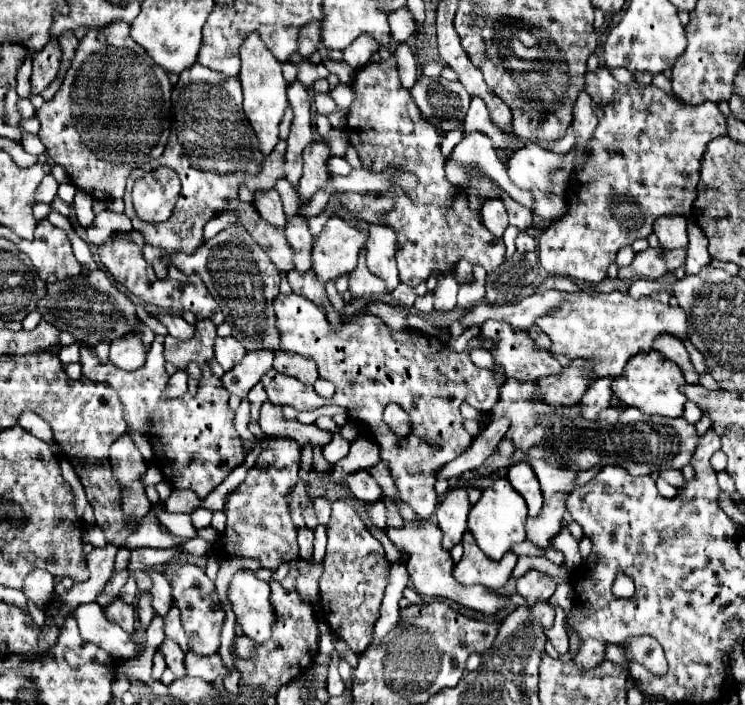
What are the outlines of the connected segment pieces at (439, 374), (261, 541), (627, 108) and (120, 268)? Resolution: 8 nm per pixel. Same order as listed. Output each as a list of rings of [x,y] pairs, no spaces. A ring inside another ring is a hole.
[[[295,293],[287,297],[279,295],[275,299],[275,311],[281,331],[281,349],[305,355],[317,363],[319,377],[329,379],[337,389],[333,397],[335,403],[347,407],[349,419],[359,427],[367,425],[361,427],[361,431],[377,439],[385,451],[385,463],[395,479],[397,499],[407,503],[419,519],[429,519],[437,505],[431,477],[435,477],[443,465],[457,459],[473,441],[461,425],[461,383],[466,374],[461,353],[443,345],[437,337],[421,335],[413,329],[411,333],[389,331],[373,314],[347,321],[335,331],[319,307]],[[389,403],[401,405],[413,419],[413,431],[407,439],[393,435],[387,423],[383,423],[383,411]]]
[[[273,435],[267,437],[261,449],[263,451],[257,455],[247,479],[227,497],[227,533],[223,535],[223,545],[233,547],[231,555],[261,559],[263,567],[277,569],[283,561],[293,561],[299,557],[297,529],[291,521],[285,495],[293,489],[299,477],[301,445],[291,437]]]
[[[607,67],[587,71],[583,91],[591,97],[599,123],[593,133],[593,141],[589,143],[587,161],[571,175],[569,189],[565,193],[569,209],[559,221],[539,235],[537,249],[539,263],[547,273],[569,275],[585,283],[601,283],[607,277],[607,267],[615,261],[617,251],[625,245],[633,245],[635,239],[647,239],[653,233],[655,219],[663,215],[691,217],[707,143],[717,137],[727,137],[729,133],[725,115],[715,103],[685,107],[675,95],[661,95],[653,87],[643,89],[637,83],[617,83]]]
[[[113,235],[109,237],[99,249],[99,263],[105,267],[105,271],[123,287],[127,287],[127,291],[135,297],[139,297],[145,305],[153,305],[161,311],[167,313],[183,313],[183,311],[191,311],[197,315],[197,319],[211,319],[215,325],[223,323],[223,313],[221,307],[217,305],[217,301],[209,295],[205,283],[201,281],[199,275],[183,275],[179,273],[175,267],[169,267],[169,277],[167,279],[157,279],[153,273],[153,267],[143,259],[143,255],[137,251],[137,245],[123,237],[123,235]]]

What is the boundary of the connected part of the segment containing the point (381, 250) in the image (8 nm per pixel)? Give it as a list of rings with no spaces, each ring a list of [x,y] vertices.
[[[371,225],[365,241],[367,267],[373,275],[381,277],[391,293],[399,285],[399,273],[395,263],[395,231],[383,225]]]

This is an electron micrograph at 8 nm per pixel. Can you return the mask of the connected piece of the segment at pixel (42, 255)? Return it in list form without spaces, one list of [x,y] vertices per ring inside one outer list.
[[[43,221],[37,225],[35,235],[35,241],[19,239],[15,245],[31,257],[35,269],[45,281],[57,281],[81,274],[81,266],[73,254],[65,231],[57,229],[49,221]]]

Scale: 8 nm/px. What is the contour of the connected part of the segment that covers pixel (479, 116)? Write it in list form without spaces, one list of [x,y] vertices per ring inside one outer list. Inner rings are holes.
[[[477,97],[471,99],[471,107],[469,107],[463,123],[465,123],[465,135],[471,133],[471,131],[481,131],[495,143],[495,147],[501,153],[503,153],[505,147],[509,147],[509,141],[505,141],[505,135],[495,131],[493,123],[489,123],[489,113],[487,113],[487,107],[485,107],[483,99],[477,99]]]

